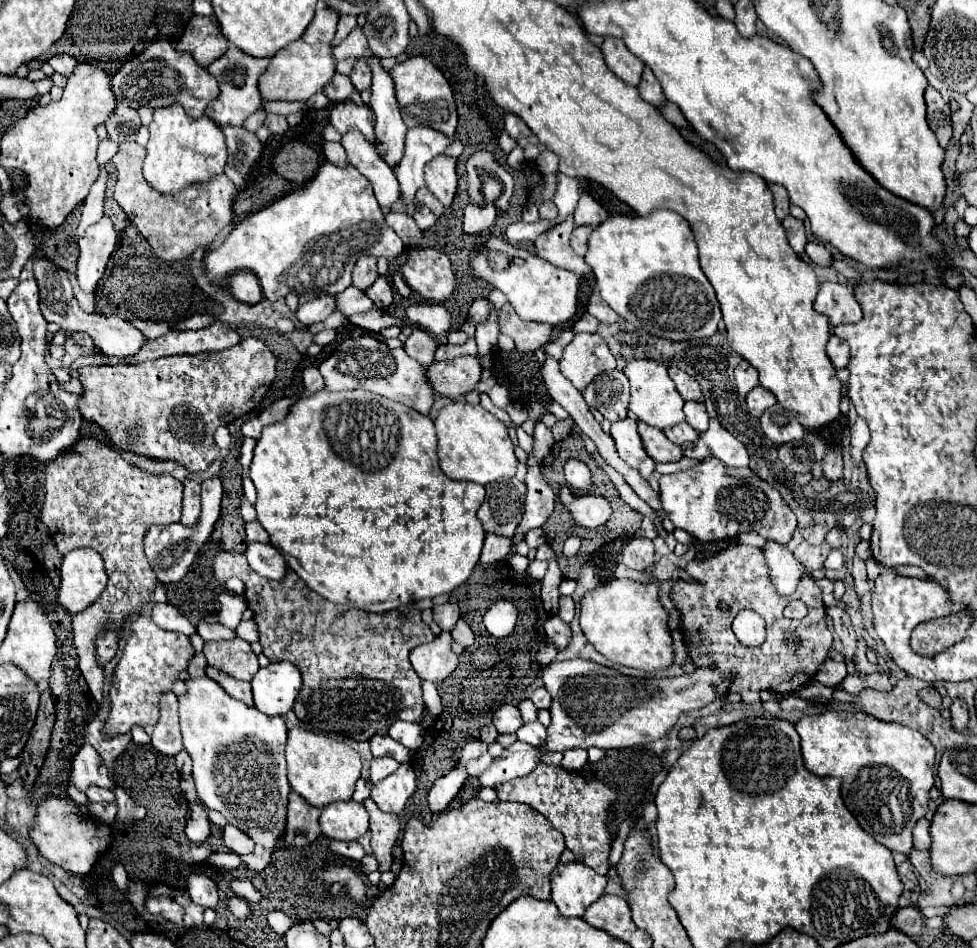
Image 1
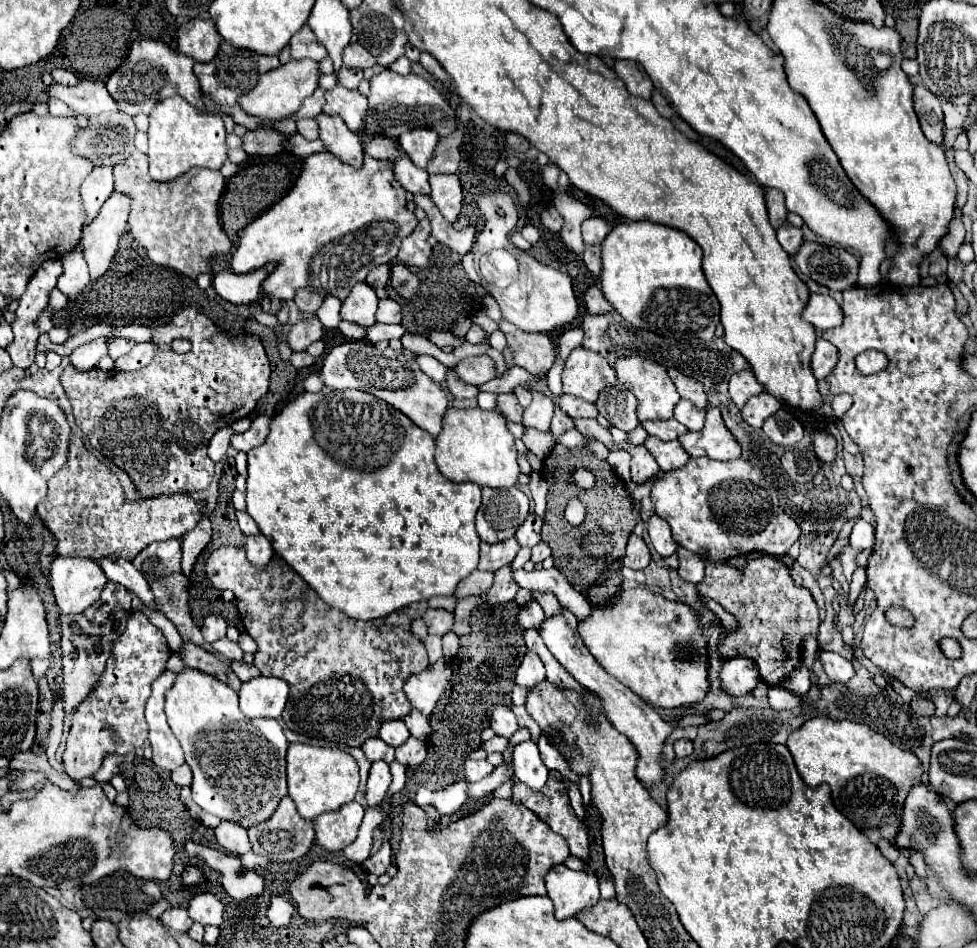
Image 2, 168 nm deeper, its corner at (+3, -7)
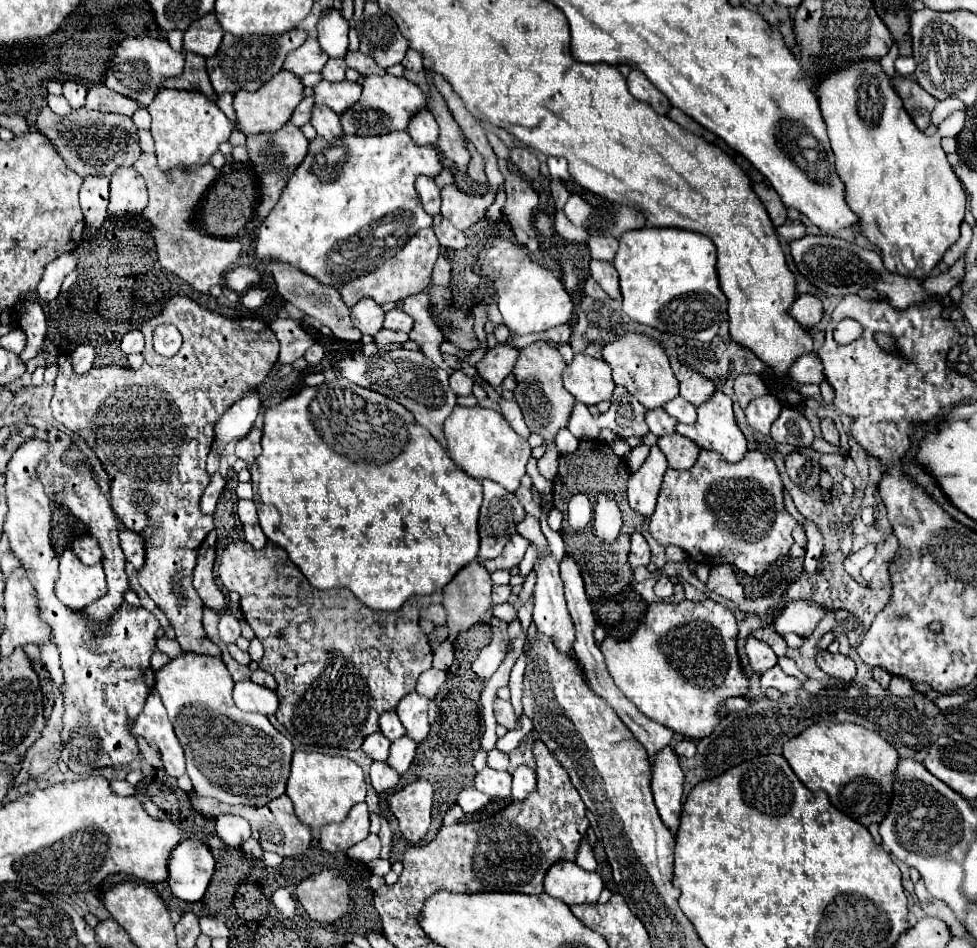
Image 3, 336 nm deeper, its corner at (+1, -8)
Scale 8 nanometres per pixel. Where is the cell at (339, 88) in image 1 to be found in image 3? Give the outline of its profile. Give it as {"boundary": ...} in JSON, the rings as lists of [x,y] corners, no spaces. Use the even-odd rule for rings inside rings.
{"boundary":[[[307,97],[307,99],[303,99],[297,107],[295,107],[295,111],[293,111],[293,117],[291,117],[291,123],[293,125],[297,125],[297,127],[303,127],[305,123],[309,123],[309,117],[311,117],[311,107],[313,107],[313,97]]]}

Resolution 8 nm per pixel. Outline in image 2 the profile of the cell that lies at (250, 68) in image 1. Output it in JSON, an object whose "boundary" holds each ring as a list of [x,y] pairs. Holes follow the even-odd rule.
{"boundary":[[[221,42],[221,48],[217,52],[217,56],[209,62],[209,64],[195,64],[195,76],[199,78],[201,90],[205,96],[209,96],[217,106],[235,106],[237,100],[247,94],[251,88],[255,88],[259,76],[263,76],[265,72],[283,66],[291,60],[289,56],[289,48],[283,48],[277,56],[269,58],[269,56],[259,56],[255,52],[249,50],[241,50],[241,48],[233,48],[227,42]]]}

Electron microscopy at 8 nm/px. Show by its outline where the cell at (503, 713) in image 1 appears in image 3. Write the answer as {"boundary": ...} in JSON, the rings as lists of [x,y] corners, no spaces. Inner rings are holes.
{"boundary":[[[495,697],[493,711],[495,711],[495,719],[497,719],[499,725],[503,725],[507,729],[515,729],[515,713],[513,713],[513,707],[511,707],[509,701]]]}

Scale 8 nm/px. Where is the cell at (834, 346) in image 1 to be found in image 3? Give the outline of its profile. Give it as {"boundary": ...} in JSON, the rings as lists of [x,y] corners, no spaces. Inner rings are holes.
{"boundary":[[[815,353],[809,355],[801,355],[795,365],[789,367],[789,379],[799,383],[799,385],[807,385],[807,383],[821,383],[825,379],[823,373],[823,365],[819,361],[819,357]]]}

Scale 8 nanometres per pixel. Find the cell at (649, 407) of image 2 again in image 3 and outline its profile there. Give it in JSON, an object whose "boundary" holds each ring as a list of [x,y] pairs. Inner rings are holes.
{"boundary":[[[631,331],[621,335],[619,339],[609,341],[601,353],[603,353],[603,359],[613,369],[613,381],[617,385],[623,385],[629,393],[633,393],[635,399],[639,399],[639,403],[645,409],[663,407],[669,399],[679,395],[679,381],[671,371],[669,357],[657,339],[651,339],[645,333]]]}

